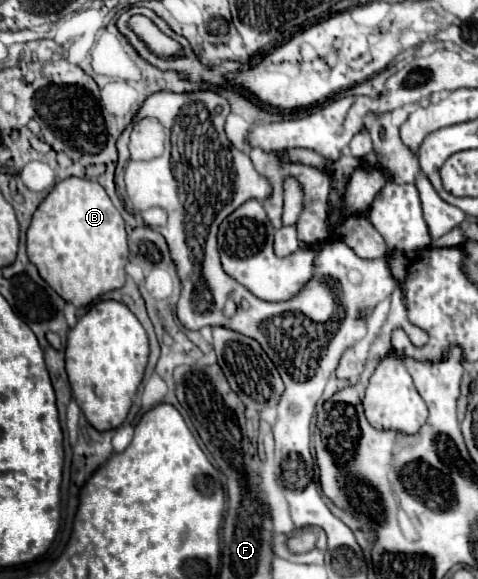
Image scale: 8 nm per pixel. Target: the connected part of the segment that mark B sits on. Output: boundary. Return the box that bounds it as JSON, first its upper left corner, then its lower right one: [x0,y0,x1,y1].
[26,179,128,307]

